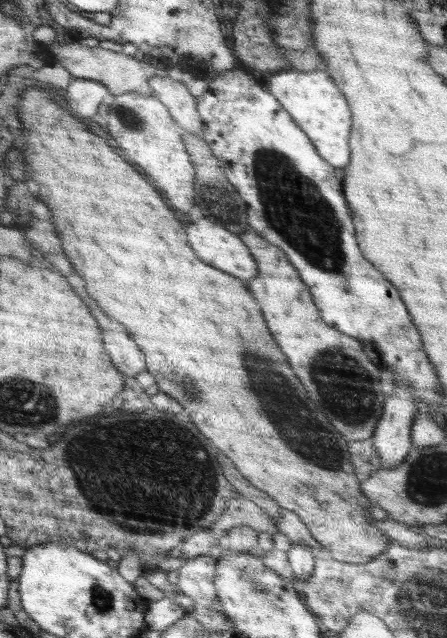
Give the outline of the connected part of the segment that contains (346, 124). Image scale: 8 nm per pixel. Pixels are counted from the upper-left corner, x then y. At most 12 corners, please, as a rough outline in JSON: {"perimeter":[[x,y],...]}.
{"perimeter":[[283,69],[269,92],[333,167],[351,113],[325,71]]}

